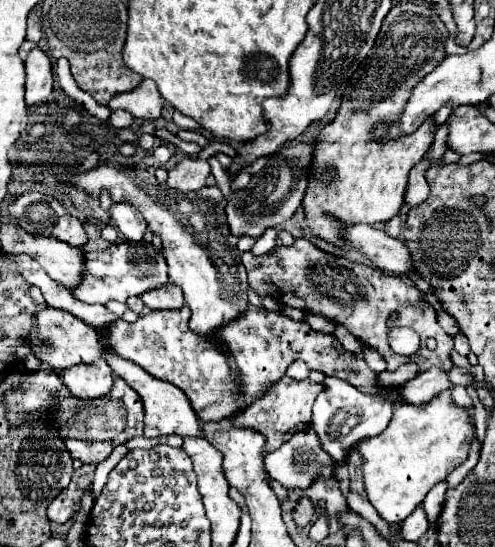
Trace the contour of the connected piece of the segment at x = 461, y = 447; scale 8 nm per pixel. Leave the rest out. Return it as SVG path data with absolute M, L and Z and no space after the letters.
M450 391L424 405L400 405L390 425L376 437L356 445L362 455L362 479L368 501L386 523L402 523L426 497L436 481L446 479L466 461L476 427L468 423L468 411L458 407Z

